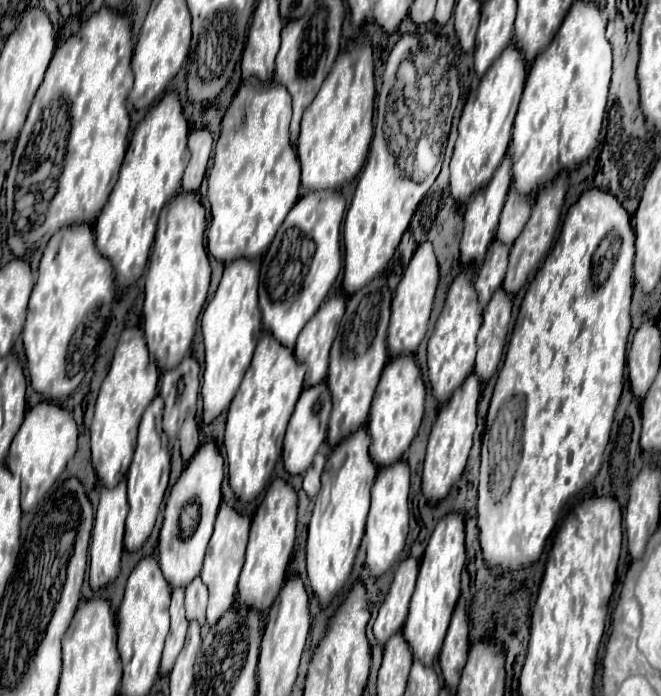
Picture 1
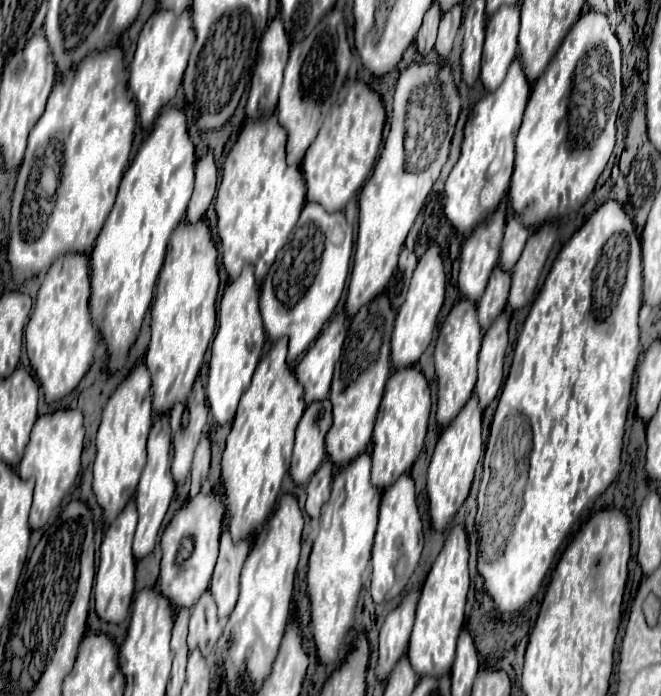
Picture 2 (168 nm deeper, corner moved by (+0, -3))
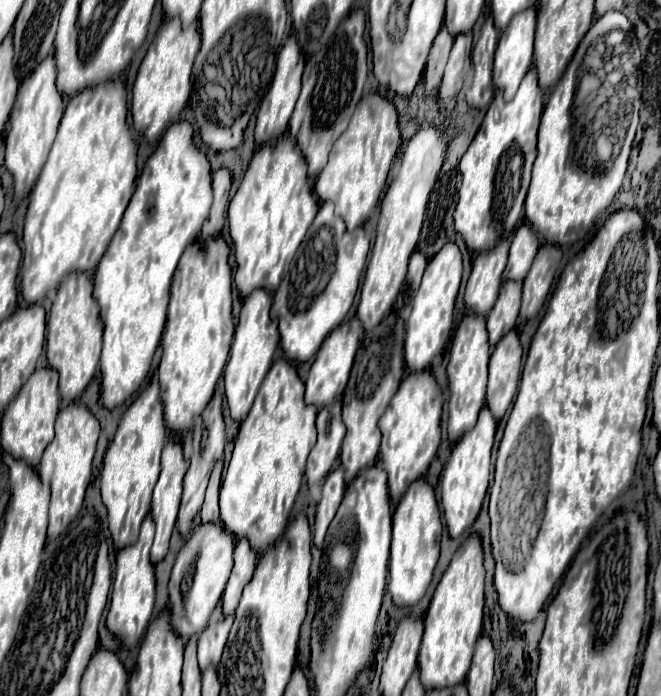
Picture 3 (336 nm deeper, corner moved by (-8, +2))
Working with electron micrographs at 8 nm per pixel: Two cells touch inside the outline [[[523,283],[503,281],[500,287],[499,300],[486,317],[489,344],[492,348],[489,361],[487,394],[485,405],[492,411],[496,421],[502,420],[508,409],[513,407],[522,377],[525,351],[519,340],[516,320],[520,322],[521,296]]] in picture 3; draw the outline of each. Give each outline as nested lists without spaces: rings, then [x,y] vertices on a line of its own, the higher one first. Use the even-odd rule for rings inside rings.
[[[503,281],[500,287],[499,300],[486,317],[486,327],[491,348],[496,347],[496,344],[499,344],[499,341],[503,339],[503,336],[508,335],[508,332],[512,331],[512,329],[518,328],[516,320],[520,322],[519,313],[521,310],[522,286],[523,283]]]
[[[512,329],[491,351],[485,405],[496,421],[502,420],[517,397],[525,356],[518,335]]]

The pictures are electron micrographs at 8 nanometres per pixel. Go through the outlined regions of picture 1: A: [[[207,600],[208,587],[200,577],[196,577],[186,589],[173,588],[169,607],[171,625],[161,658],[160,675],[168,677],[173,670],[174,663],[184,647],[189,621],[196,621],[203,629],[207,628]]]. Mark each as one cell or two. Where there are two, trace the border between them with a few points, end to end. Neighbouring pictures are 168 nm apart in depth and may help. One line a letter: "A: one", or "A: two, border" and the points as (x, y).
A: two, border (185, 589), (184, 614), (188, 621)

